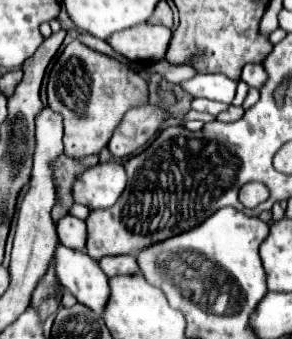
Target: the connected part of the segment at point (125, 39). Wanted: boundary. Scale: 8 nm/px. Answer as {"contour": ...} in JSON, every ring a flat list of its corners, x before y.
{"contour":[[139,24,113,34,107,40,113,50,133,62,149,62,165,58,171,42,171,30,165,26]]}

